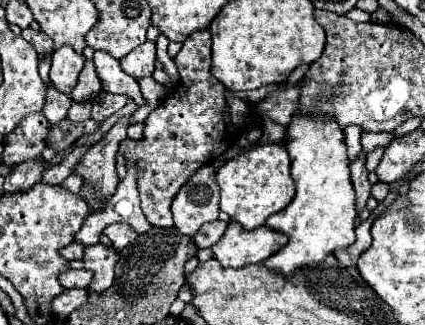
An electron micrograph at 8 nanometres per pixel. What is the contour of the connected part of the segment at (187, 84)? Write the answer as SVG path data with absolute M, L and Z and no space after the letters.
M196 30L186 42L174 58L180 72L180 83L176 90L160 103L158 110L150 114L148 120L145 120L142 140L128 140L132 142L132 146L124 146L124 142L120 144L120 152L124 154L124 158L132 158L138 168L138 192L142 212L152 226L162 228L172 226L170 204L180 186L202 164L212 162L230 146L224 86L212 76L210 70L211 34L208 30Z

